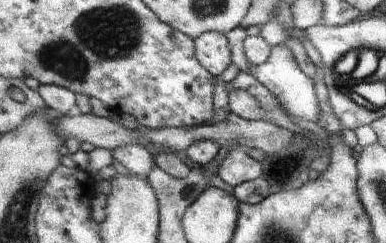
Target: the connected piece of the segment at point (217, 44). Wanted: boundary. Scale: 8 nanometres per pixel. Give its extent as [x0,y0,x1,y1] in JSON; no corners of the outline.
[194,32,233,77]

